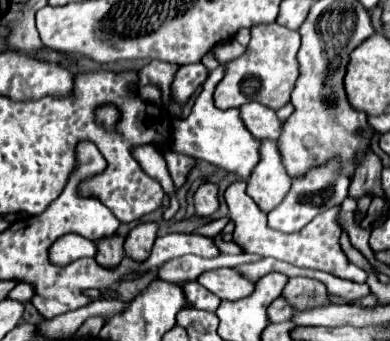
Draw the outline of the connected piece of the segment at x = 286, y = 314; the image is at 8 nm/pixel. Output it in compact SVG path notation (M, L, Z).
M279 296L277 300L273 300L273 304L269 306L267 312L269 312L271 322L287 322L287 320L291 320L293 308L289 308L289 304L285 304L285 298Z

